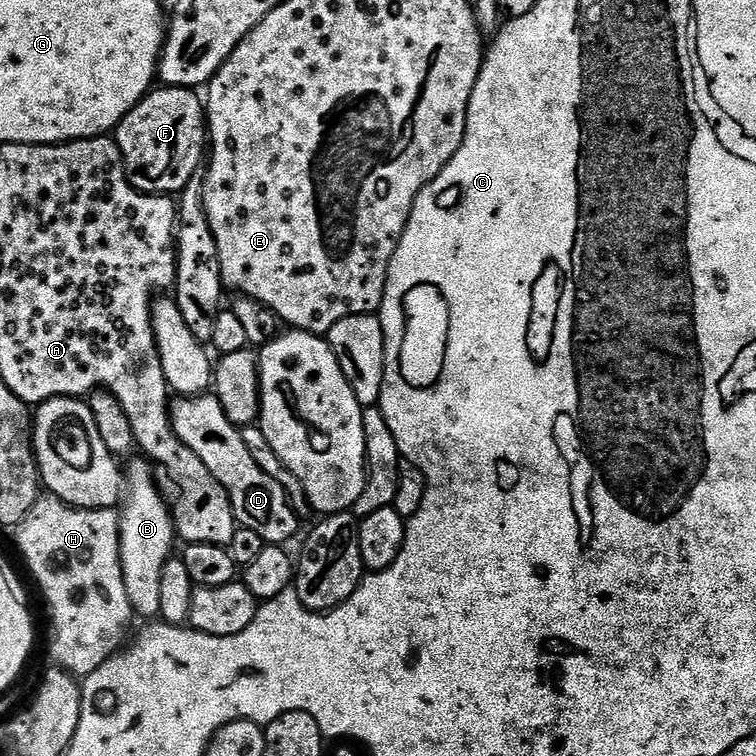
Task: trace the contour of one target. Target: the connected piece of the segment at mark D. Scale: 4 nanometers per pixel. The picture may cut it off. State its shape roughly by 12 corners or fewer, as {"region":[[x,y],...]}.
{"region":[[215,395],[173,399],[178,438],[268,546],[301,517]]}

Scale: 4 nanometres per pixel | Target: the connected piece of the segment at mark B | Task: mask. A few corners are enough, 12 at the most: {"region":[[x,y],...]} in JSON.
{"region":[[147,459],[126,468],[120,553],[137,617],[156,618],[178,537]]}

